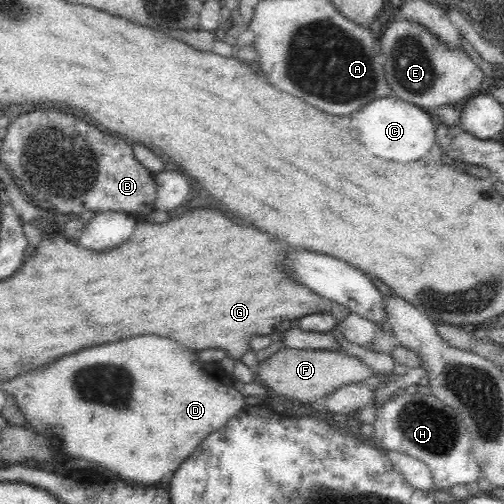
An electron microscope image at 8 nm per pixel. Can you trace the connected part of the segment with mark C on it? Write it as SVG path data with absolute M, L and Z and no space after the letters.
M392 96L368 102L352 114L352 120L360 142L364 142L364 146L380 158L412 162L422 158L436 144L436 124L433 118L420 107Z

